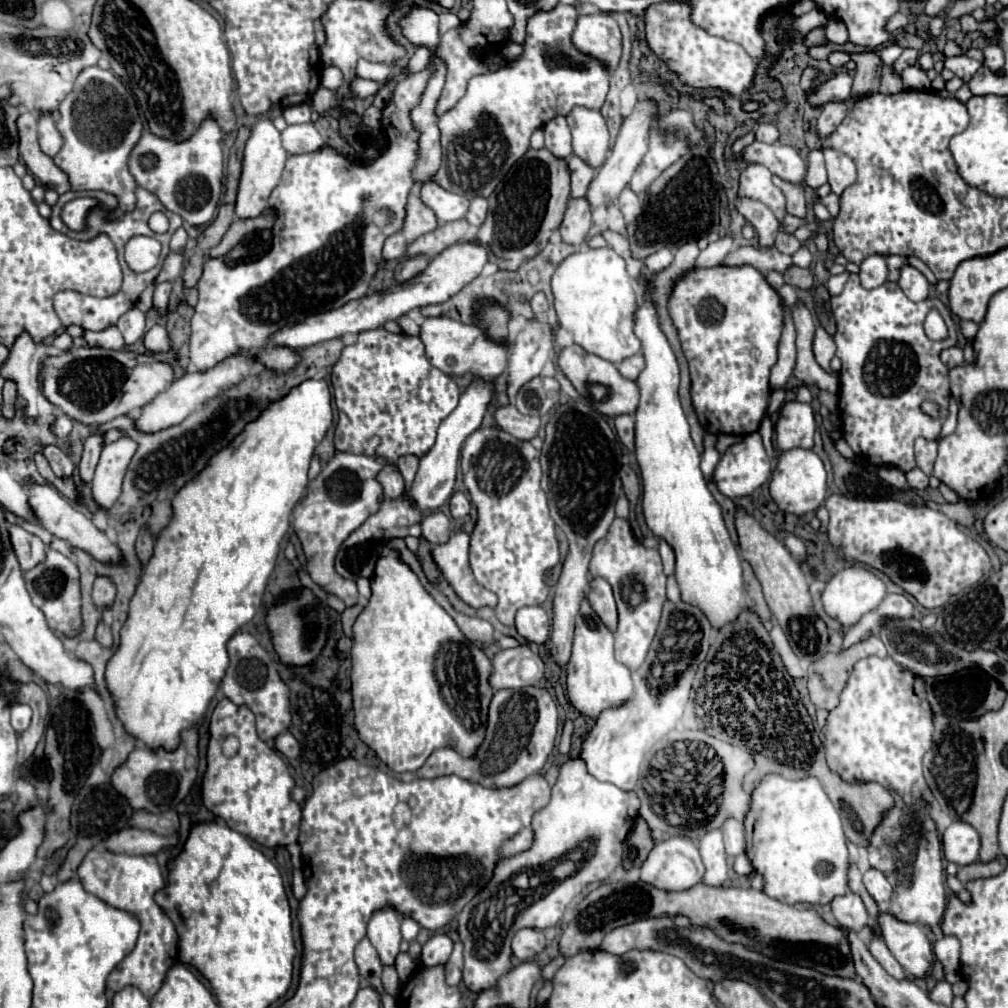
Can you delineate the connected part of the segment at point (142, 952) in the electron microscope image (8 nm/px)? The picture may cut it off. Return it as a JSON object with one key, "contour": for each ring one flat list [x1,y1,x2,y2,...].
{"contour":[[97,846,87,852,79,870,79,880,85,884,87,892,93,892,97,898,105,900,107,904,135,912,141,920,141,932,135,950,117,964,117,968,109,974,107,986,111,990,121,990,125,986,135,986,143,992,143,996,153,998,163,984,165,972,177,962,177,930,173,920,165,914,165,910,155,902,155,894,165,888,163,872,155,860,155,856,129,856,129,854,115,854,103,846]]}

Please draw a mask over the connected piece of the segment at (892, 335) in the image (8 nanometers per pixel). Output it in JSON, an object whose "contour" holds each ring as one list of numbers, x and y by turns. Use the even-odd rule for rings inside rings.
{"contour":[[851,274,843,292,839,296,831,296,829,300,831,312,837,324,835,344,837,344,837,356,841,360,841,372,839,372,839,418,841,418,841,432,845,442,851,446,851,450,857,456,867,458,875,466,895,466,903,472,909,472,915,468,915,456,913,456,913,444,917,438,935,440,939,436,939,430,947,418,947,404,949,404,949,370,941,362,939,354,945,348,957,346,957,326,953,322,953,316,949,308,939,298,927,298,923,302,911,302,901,288,895,288,891,284,883,284,875,290,865,290,859,284,859,276],[937,308,941,316,945,318,949,326,949,338,941,342,933,342,923,332,923,320,925,314],[923,402,935,402,939,406,939,416,929,416,923,412]]}

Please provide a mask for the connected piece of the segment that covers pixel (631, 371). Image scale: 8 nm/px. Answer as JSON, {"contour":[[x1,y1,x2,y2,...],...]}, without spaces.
{"contour":[[635,354,635,356,625,358,623,362,619,362,619,364,617,364,617,370,619,370,621,376,625,376,627,380,637,380,637,376,639,376,639,372,641,372,643,366,645,366,643,356,641,356,641,354]]}

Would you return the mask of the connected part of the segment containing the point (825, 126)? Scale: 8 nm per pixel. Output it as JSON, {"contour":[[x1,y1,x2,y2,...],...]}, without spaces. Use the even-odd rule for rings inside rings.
{"contour":[[847,102,827,104,827,106,821,110,821,116,817,118,817,124,815,124,815,132,817,132,819,140,825,140,829,134,835,132,835,128,843,122,847,110,849,110,849,104,847,104]]}

